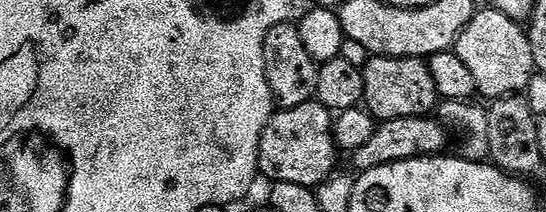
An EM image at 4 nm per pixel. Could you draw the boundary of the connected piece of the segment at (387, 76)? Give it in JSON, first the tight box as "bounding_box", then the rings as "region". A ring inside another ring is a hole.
{"bounding_box":[363,56,441,122],"region":[[[371,56],[363,68],[365,78],[365,94],[363,104],[376,121],[382,122],[393,118],[417,118],[431,116],[436,111],[441,97],[437,90],[437,82],[433,82],[433,74],[429,70],[427,60],[423,58],[393,58],[392,56]]]}

